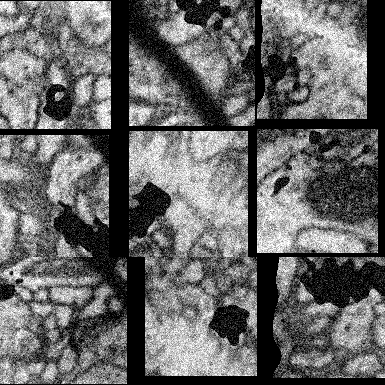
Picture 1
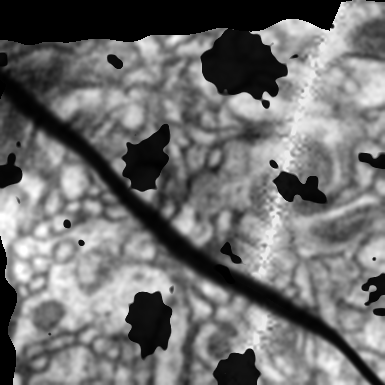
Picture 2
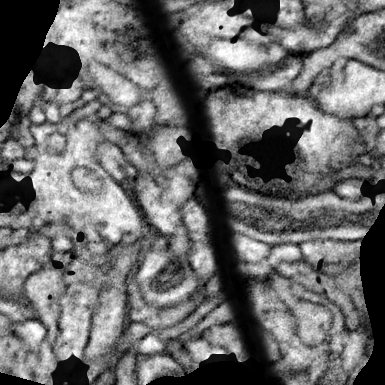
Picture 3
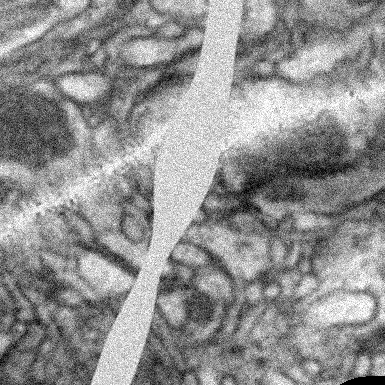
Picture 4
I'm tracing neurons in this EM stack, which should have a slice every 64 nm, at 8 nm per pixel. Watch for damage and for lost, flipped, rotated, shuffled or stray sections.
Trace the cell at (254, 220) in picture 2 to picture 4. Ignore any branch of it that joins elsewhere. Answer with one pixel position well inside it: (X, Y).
(233, 176)

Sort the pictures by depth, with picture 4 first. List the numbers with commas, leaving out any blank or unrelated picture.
4, 1, 3, 2

